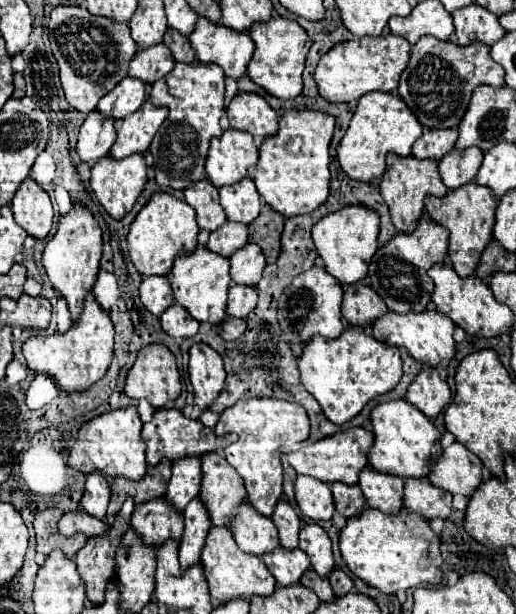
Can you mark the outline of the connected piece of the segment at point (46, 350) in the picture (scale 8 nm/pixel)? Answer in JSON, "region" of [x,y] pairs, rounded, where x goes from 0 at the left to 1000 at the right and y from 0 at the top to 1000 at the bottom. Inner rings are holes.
{"region":[[[174,479],[167,485],[155,521],[140,528],[128,544],[70,544],[43,560],[43,573],[50,583],[50,596],[66,609],[97,612],[116,638],[167,638],[209,606],[209,596],[221,580],[221,531],[213,515],[190,498],[182,479]]]}

